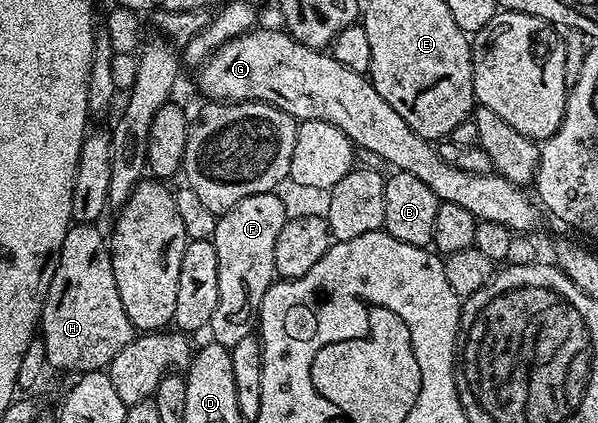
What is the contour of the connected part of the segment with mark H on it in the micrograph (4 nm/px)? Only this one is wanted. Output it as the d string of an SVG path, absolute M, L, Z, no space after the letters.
M73 224L69 228L66 239L62 239L60 258L56 260L56 270L44 300L44 310L38 326L39 340L46 347L48 365L56 369L76 369L75 371L103 370L130 343L134 330L126 315L126 307L122 307L122 295L118 295L118 283L114 283L114 267L109 242L96 230L95 224Z

